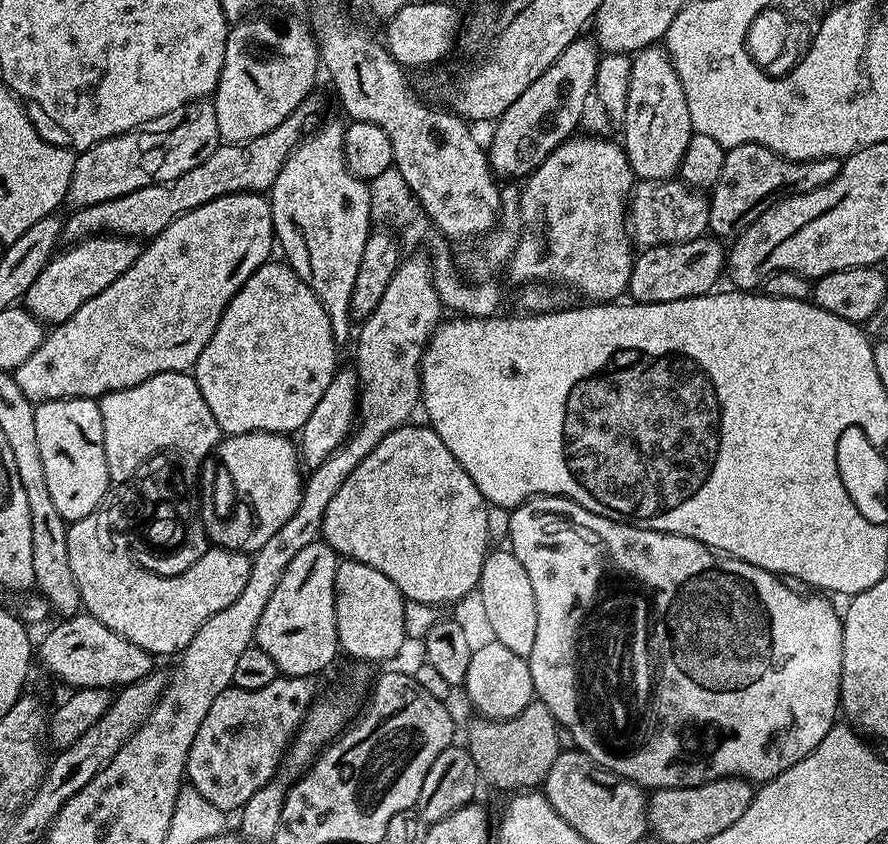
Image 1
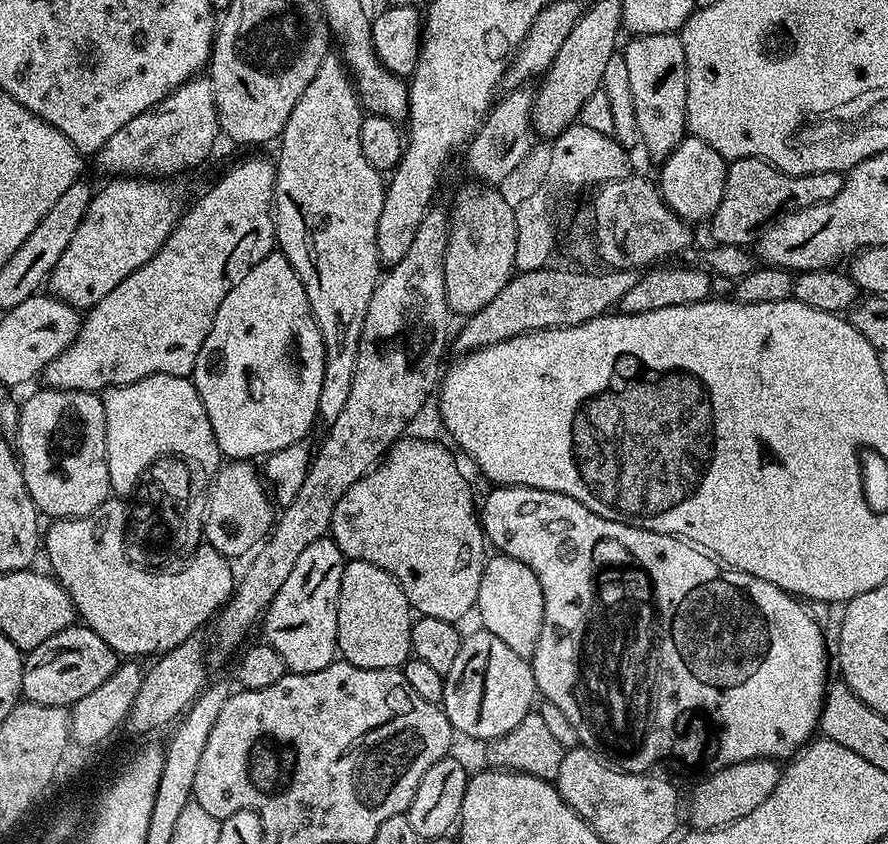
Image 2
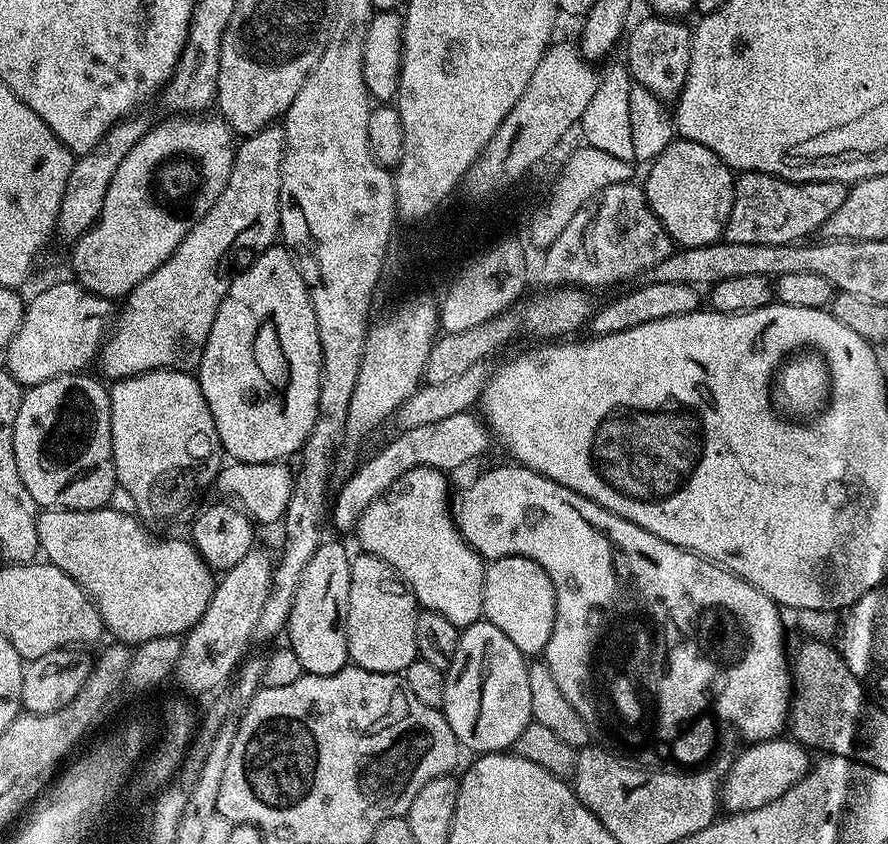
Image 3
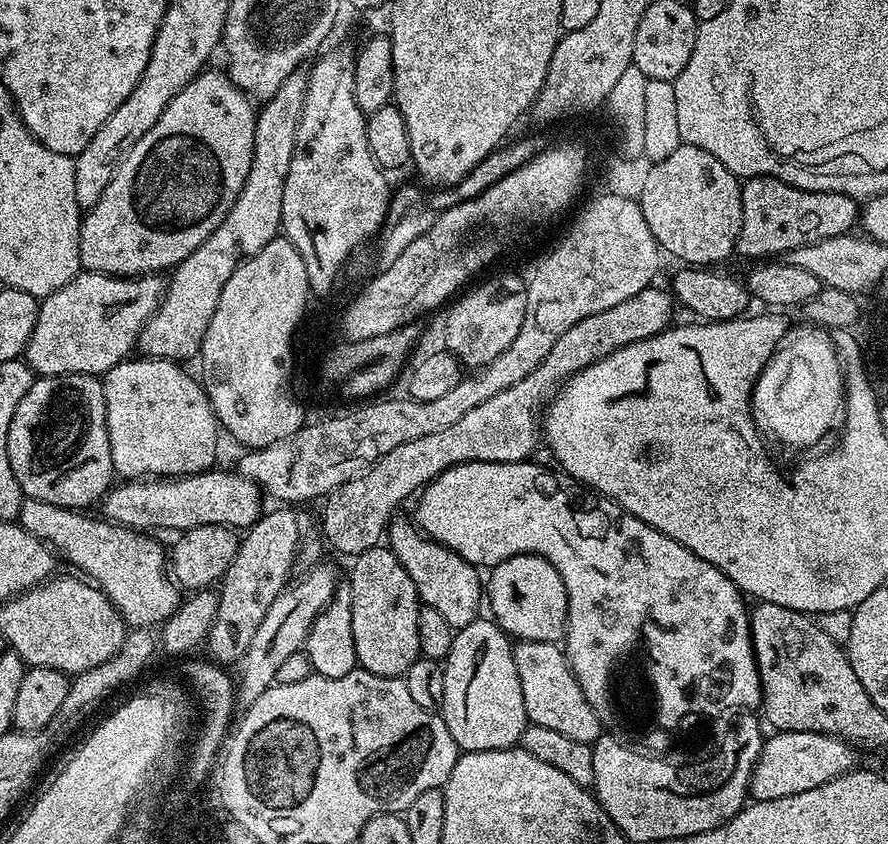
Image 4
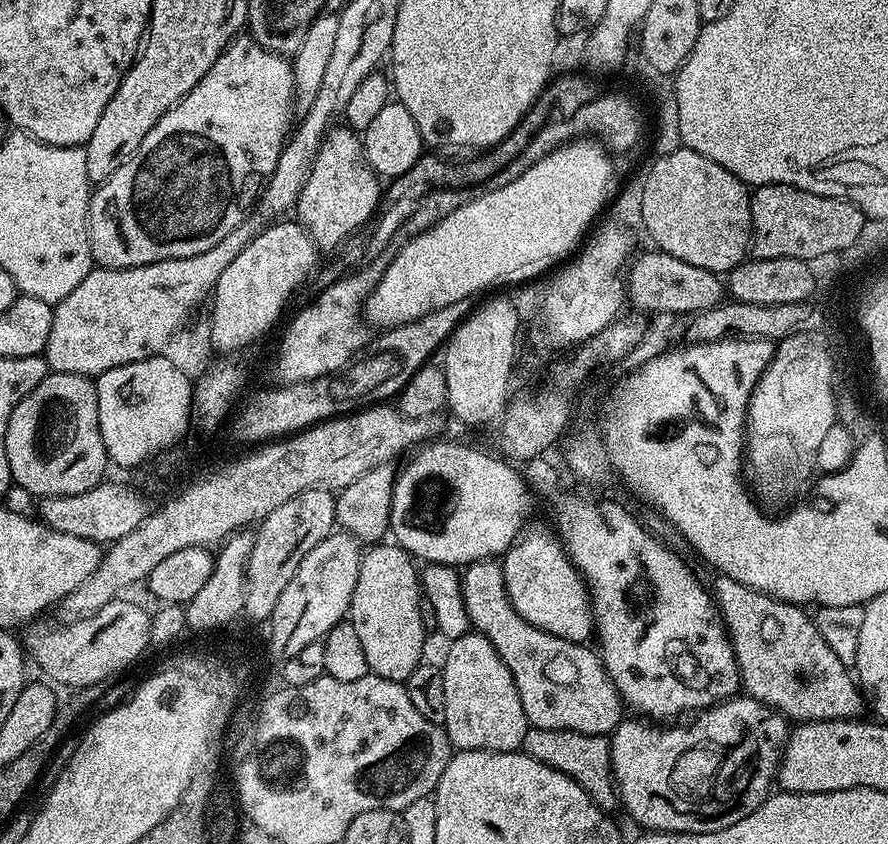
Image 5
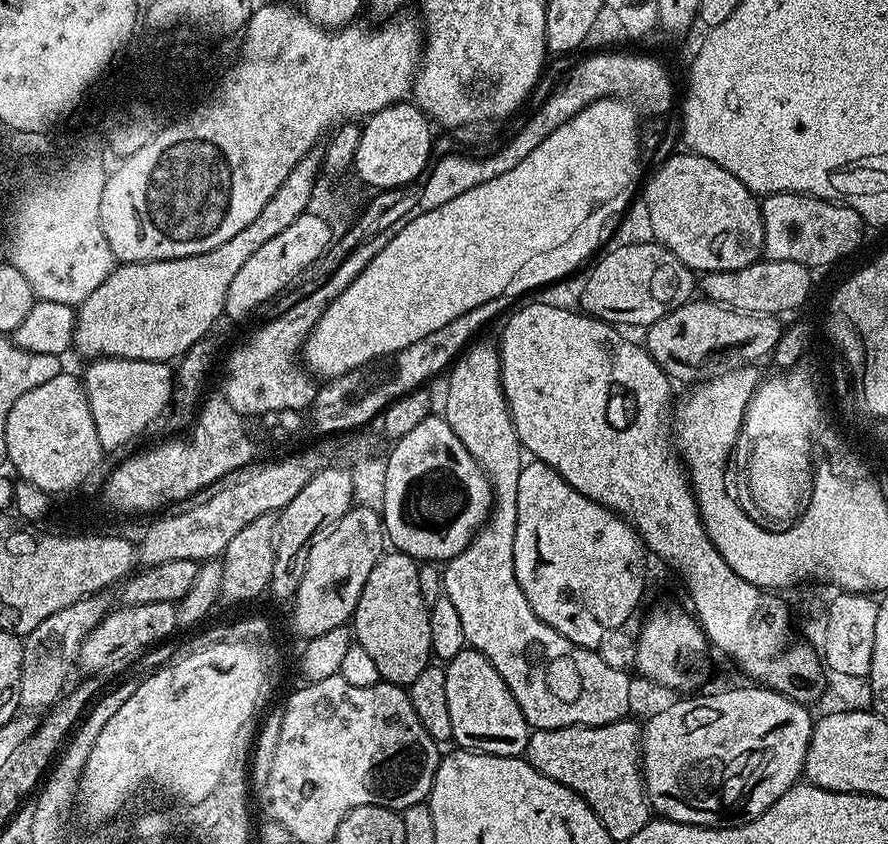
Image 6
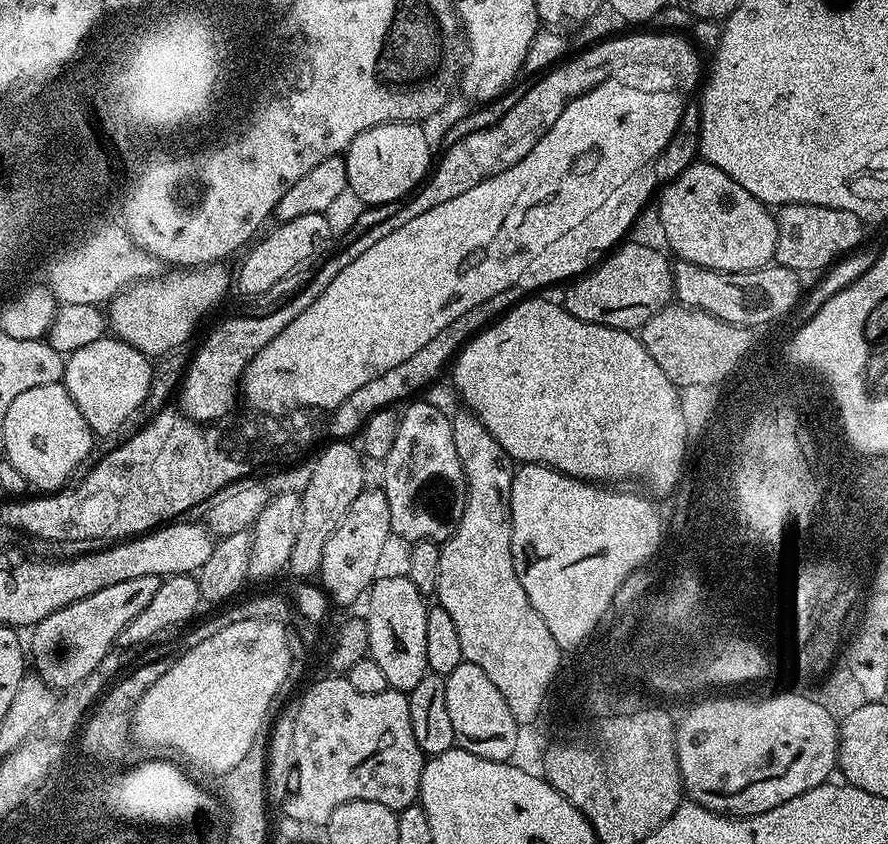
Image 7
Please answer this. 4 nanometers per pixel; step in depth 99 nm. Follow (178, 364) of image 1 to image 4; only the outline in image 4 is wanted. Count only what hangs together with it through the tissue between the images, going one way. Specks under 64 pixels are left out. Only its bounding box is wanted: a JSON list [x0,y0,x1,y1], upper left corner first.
[138,70,308,362]

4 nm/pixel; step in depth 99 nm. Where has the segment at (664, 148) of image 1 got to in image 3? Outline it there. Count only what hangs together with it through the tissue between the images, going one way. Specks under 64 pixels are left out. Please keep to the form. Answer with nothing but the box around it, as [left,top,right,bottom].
[626,14,693,102]

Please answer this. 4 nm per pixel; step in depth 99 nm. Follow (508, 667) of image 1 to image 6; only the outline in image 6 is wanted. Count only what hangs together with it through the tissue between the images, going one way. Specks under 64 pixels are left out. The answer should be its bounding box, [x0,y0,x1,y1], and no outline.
[444,647,530,757]

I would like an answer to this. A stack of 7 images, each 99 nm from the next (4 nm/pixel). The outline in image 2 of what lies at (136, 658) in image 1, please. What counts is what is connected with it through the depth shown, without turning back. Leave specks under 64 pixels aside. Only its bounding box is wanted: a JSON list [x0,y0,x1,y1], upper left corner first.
[22,622,118,706]

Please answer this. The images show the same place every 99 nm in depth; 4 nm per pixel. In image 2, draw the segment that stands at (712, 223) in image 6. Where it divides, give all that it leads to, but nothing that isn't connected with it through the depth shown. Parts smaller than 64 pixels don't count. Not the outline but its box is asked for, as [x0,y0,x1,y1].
[659,135,729,221]

